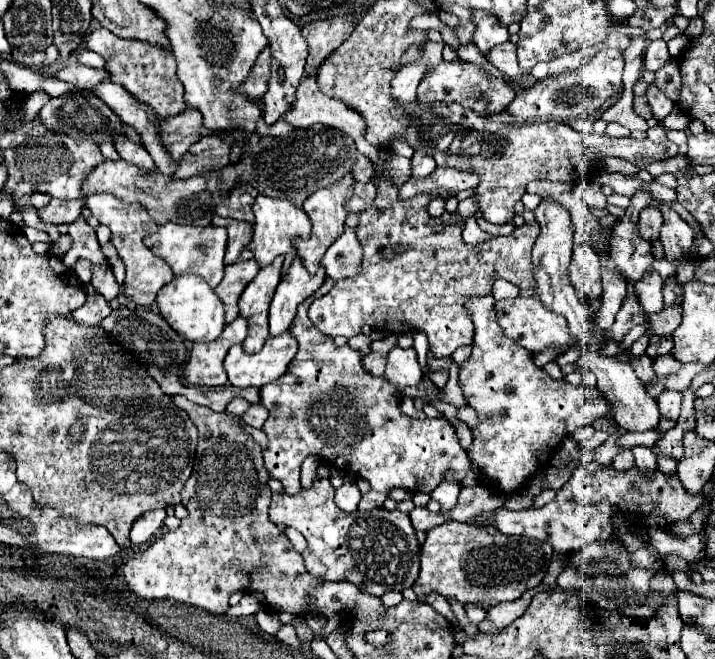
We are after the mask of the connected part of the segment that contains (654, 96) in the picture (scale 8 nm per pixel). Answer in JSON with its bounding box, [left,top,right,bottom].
[646,88,674,120]

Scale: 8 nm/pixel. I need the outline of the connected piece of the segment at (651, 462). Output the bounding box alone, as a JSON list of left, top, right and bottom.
[632,446,658,472]

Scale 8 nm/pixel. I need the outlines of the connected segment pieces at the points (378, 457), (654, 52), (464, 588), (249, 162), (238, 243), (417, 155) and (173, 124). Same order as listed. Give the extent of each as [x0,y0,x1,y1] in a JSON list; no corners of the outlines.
[[260,284,470,512],[644,40,672,72],[412,522,554,610],[220,124,374,204],[212,216,252,264],[412,152,436,178],[160,108,214,160]]

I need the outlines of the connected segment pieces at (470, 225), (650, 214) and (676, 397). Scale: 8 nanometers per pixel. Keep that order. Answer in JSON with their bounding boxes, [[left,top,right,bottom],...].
[[462,216,494,244],[638,206,664,242],[656,390,682,420]]

